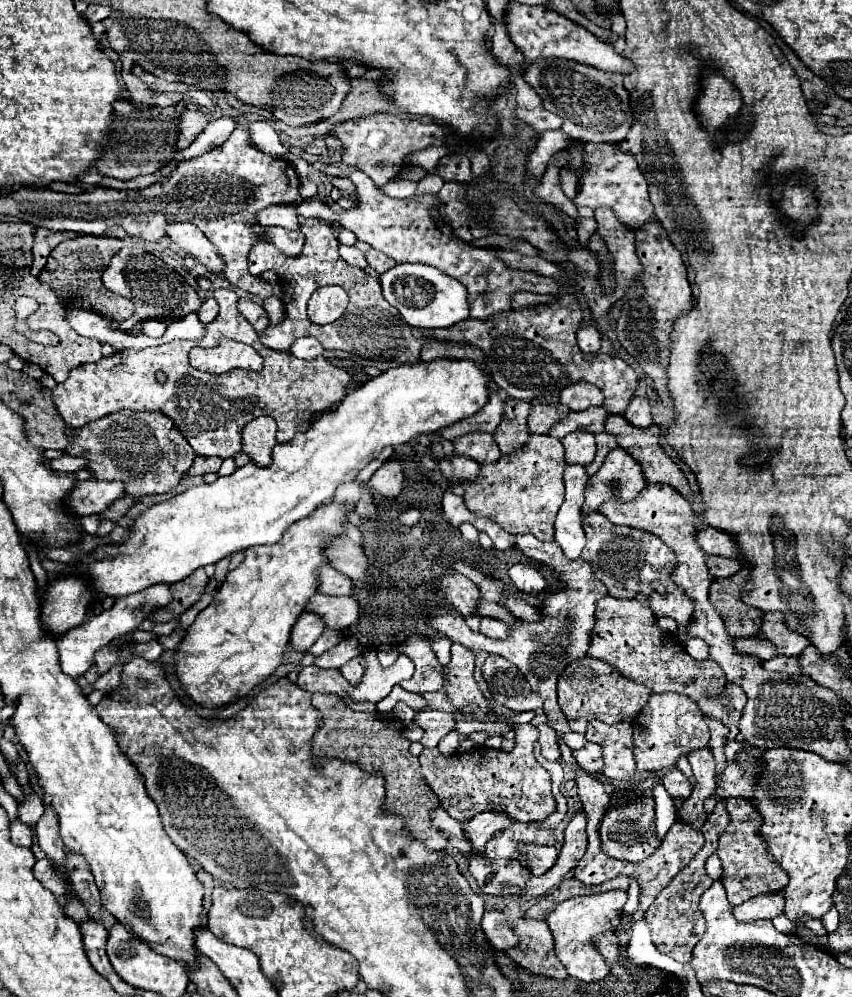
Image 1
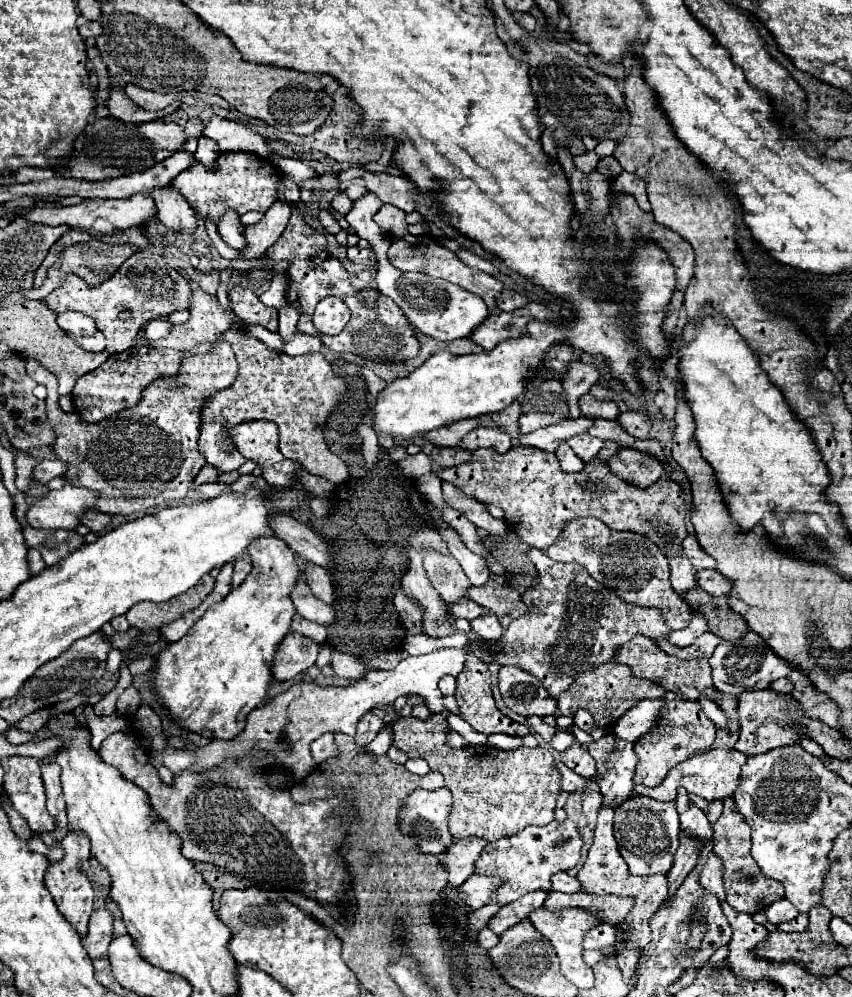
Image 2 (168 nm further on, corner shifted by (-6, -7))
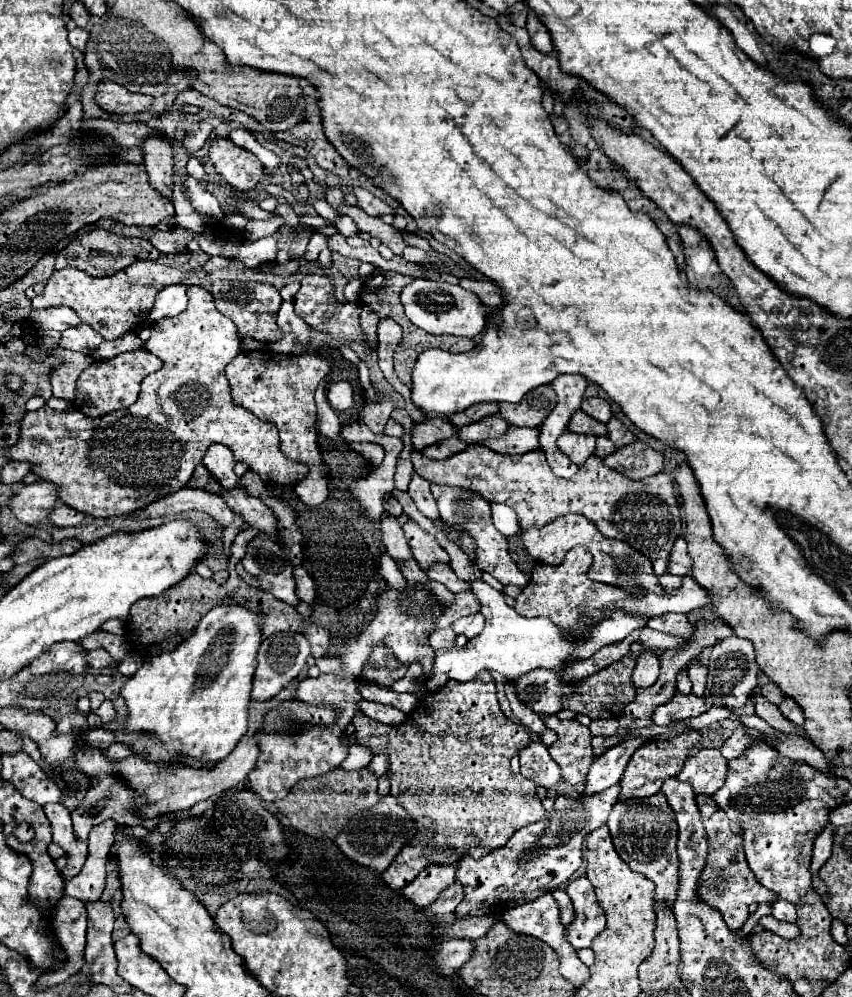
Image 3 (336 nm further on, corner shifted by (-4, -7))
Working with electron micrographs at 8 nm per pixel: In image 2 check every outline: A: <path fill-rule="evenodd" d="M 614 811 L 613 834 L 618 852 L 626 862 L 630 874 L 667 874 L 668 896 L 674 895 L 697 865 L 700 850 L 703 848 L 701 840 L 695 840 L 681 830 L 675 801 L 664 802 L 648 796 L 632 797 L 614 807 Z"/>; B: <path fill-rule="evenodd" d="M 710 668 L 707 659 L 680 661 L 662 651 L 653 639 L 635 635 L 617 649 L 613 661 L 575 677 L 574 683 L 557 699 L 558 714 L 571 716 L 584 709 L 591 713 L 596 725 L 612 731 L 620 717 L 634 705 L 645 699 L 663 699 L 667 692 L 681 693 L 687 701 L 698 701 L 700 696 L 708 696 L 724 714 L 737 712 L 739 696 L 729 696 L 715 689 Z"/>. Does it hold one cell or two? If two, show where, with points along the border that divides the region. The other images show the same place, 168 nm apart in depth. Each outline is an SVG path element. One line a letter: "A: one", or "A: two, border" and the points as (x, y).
A: two, border (681, 830), (678, 833), (678, 846), (673, 853), (672, 864), (668, 873)
B: two, border (613, 660), (625, 664), (635, 676), (654, 682), (666, 692)

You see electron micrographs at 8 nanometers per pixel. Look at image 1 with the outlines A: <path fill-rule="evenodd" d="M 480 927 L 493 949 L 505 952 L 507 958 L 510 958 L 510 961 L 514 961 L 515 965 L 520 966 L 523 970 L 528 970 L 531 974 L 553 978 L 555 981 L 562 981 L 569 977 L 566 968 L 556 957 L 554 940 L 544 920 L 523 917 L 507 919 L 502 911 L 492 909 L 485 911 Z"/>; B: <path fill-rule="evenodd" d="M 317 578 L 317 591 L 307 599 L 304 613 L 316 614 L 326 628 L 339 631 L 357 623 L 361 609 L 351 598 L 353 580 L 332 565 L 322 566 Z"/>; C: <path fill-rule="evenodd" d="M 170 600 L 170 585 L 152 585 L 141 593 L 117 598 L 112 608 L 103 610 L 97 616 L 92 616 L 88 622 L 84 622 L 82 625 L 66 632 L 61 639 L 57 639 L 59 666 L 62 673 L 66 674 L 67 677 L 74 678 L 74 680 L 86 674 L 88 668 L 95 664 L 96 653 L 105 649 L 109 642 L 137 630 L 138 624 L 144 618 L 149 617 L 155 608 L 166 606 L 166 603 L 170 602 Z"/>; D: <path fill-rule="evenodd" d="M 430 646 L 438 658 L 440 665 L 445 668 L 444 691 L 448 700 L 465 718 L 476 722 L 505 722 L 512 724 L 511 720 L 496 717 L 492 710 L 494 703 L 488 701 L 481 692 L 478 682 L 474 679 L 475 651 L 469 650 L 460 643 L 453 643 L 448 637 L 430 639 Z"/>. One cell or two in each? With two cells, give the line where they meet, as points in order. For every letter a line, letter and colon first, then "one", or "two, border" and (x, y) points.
A: two, border (509, 919), (509, 927), (518, 940), (513, 946), (504, 951)
B: two, border (317, 591), (330, 595), (350, 596)
C: one
D: two, border (452, 642), (450, 644), (450, 658), (445, 669)

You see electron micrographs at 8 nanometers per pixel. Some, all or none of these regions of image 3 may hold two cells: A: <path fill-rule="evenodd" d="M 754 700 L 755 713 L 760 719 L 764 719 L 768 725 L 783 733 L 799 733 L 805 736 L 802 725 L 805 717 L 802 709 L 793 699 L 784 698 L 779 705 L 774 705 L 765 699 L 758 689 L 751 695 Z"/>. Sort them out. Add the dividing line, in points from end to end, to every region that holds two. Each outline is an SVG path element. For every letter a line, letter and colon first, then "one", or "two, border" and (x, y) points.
A: two, border (777, 705), (778, 710), (788, 720), (801, 727)

